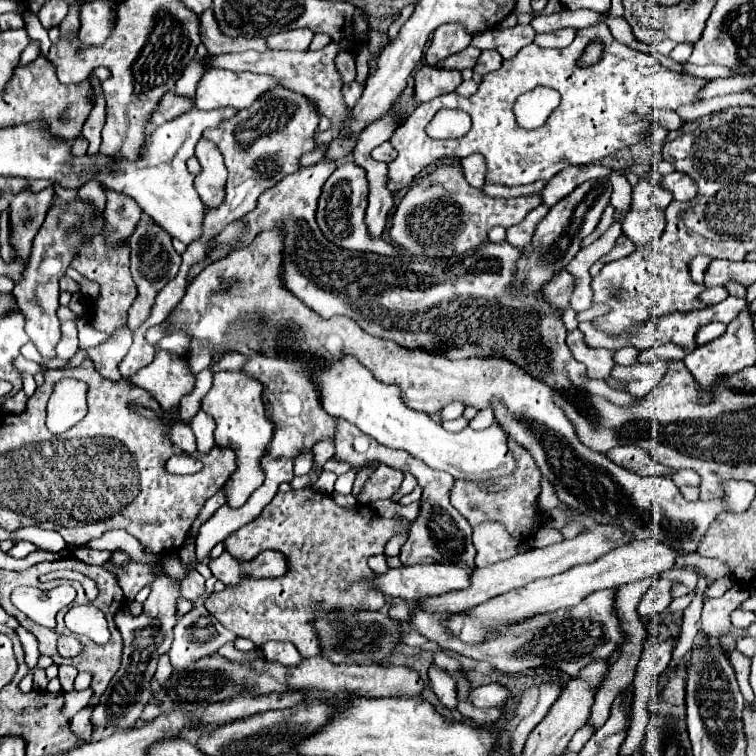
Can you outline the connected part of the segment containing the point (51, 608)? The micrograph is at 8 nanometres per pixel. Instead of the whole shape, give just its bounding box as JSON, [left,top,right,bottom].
[10,583,76,627]

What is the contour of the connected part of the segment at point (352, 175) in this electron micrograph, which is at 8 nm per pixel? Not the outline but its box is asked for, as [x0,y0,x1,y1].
[316,161,400,255]

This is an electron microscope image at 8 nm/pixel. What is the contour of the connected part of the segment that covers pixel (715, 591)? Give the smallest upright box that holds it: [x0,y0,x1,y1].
[706,576,734,598]

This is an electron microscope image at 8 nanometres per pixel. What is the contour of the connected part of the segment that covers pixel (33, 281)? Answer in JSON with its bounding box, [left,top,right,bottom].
[12,195,104,357]

